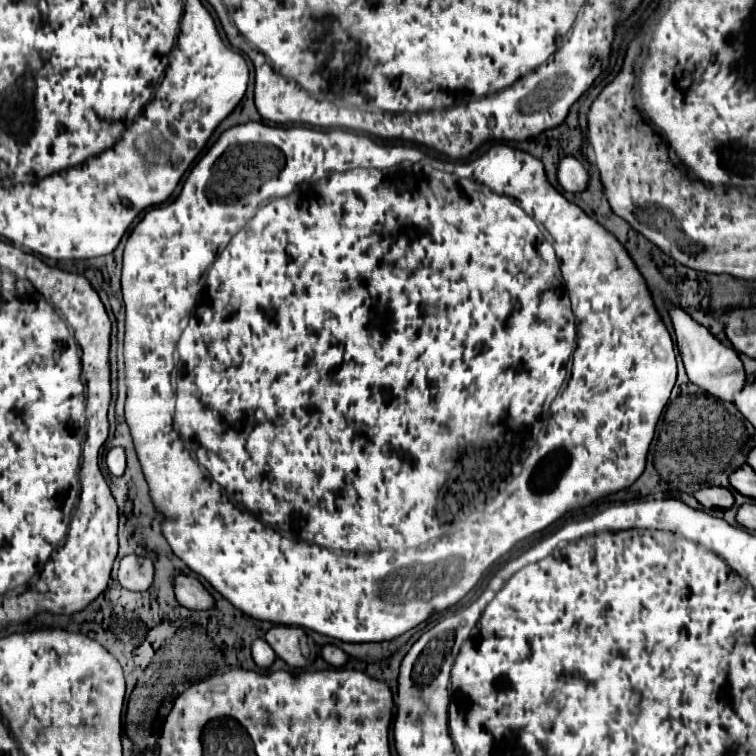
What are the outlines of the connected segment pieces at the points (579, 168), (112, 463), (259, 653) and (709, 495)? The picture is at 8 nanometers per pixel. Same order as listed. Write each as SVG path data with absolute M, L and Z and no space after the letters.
M564 156L558 162L556 178L566 192L582 192L588 184L588 172L574 156Z
M112 448L106 456L106 464L108 464L108 470L110 470L112 476L122 476L124 468L126 468L124 450L122 448Z
M260 638L260 640L254 640L254 644L252 644L252 658L254 658L254 662L256 662L260 668L268 668L268 666L274 662L276 654L274 654L274 650L268 646L268 642Z
M712 486L712 488L700 488L692 496L706 510L712 510L712 508L726 510L726 508L730 508L734 504L734 496L732 496L732 492L728 488L716 488L716 486Z

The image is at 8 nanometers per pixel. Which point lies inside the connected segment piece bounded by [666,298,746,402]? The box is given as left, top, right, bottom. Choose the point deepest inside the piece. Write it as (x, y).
(716, 368)

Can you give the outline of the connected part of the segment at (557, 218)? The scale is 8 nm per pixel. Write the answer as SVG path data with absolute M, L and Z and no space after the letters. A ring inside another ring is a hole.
M266 120L238 124L228 128L194 164L180 194L170 204L148 210L126 240L121 275L125 308L124 416L148 482L150 500L154 508L166 516L162 536L168 540L172 552L250 618L302 626L342 642L392 640L424 622L432 612L443 612L464 598L483 579L488 568L510 552L514 544L544 530L568 510L582 508L600 496L632 486L644 472L658 418L676 382L676 354L674 342L654 308L644 278L624 246L596 220L588 218L582 208L570 204L548 182L542 162L522 150L494 144L484 154L468 162L464 160L462 166L466 174L470 172L466 178L440 170L436 180L434 168L430 168L432 160L424 158L426 154L419 147L380 144L369 135L339 128L280 125ZM232 146L252 146L252 150L268 146L268 150L276 150L280 162L284 162L256 194L248 194L248 206L228 206L228 202L224 202L224 150L232 150ZM368 158L390 158L390 162L388 166L370 166L368 170L348 168L368 166ZM512 198L518 200L524 210L520 210ZM528 214L544 226L544 234ZM174 348L178 348L182 364L176 376L176 390L172 390L170 384ZM572 352L574 366L560 398L558 392L564 384ZM546 410L552 414L544 430L546 434L538 438L536 446L522 462L522 452L528 448L530 436L534 434L536 438L540 414ZM450 522L456 522L458 528L448 530Z

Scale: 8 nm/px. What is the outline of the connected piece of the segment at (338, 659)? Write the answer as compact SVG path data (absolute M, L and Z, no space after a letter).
M324 644L324 646L320 648L320 654L322 654L322 658L324 658L328 664L332 664L332 666L342 666L342 664L346 662L346 658L348 658L340 648L336 648L336 646L332 646L332 644Z

